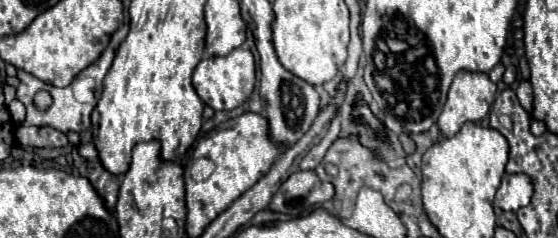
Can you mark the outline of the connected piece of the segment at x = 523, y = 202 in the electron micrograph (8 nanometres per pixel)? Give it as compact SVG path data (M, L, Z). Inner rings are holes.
M505 174L501 180L501 186L495 194L493 204L501 210L519 210L521 206L527 206L533 196L533 186L529 176L525 174Z

